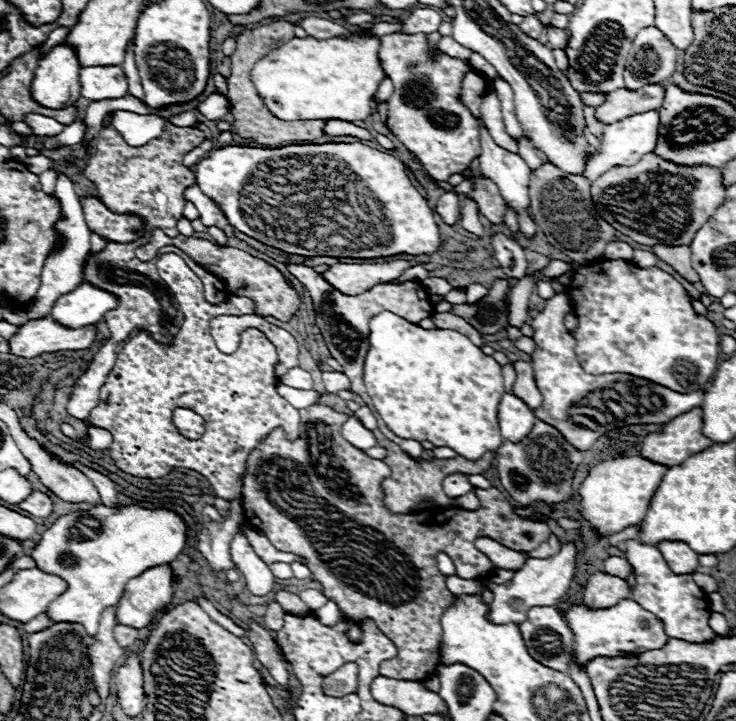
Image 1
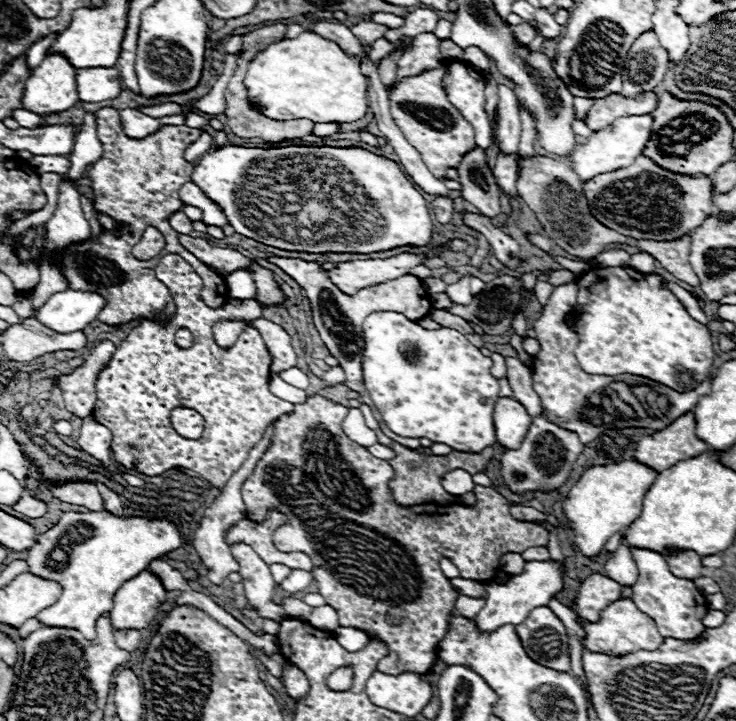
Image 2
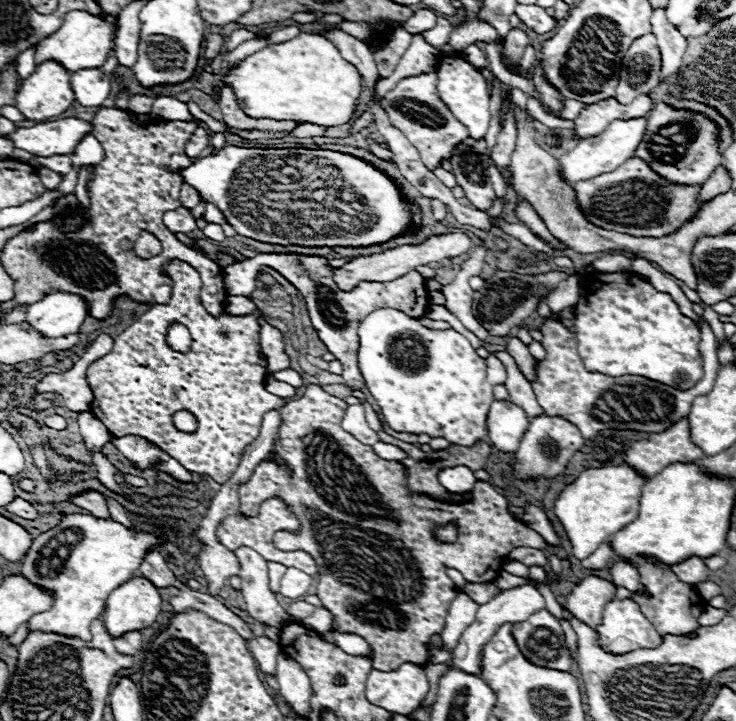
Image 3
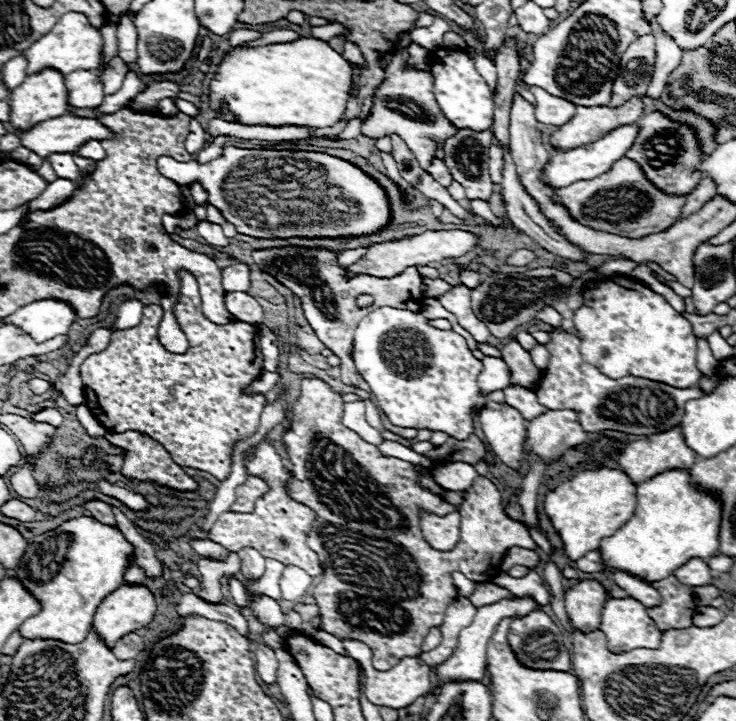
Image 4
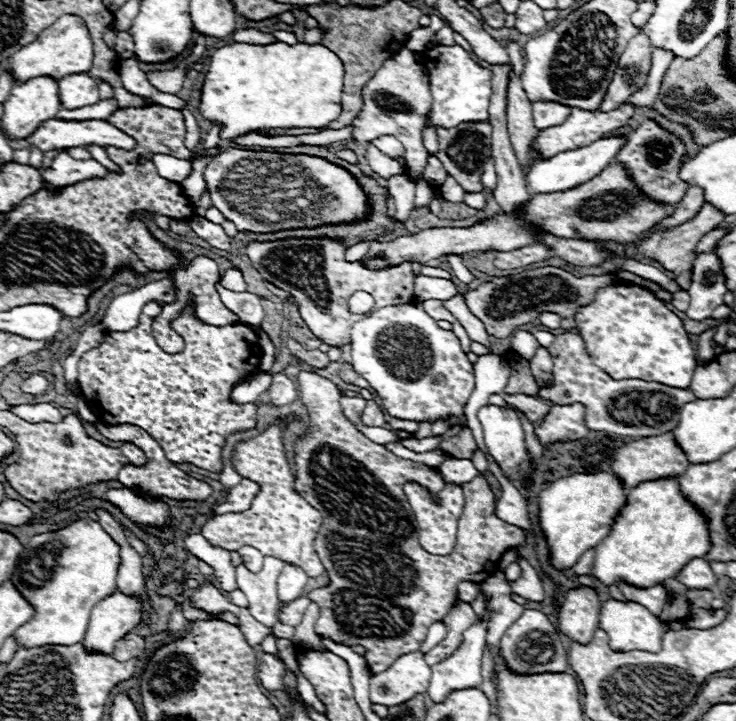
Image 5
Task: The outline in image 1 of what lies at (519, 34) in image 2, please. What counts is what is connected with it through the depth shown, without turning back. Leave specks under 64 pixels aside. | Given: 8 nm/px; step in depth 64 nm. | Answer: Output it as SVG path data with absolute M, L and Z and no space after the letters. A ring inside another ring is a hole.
M528 16L528 18L524 18L524 22L522 24L518 24L520 26L520 30L524 30L530 38L538 38L540 34L542 34L542 24L540 24L540 20L536 18L536 16Z

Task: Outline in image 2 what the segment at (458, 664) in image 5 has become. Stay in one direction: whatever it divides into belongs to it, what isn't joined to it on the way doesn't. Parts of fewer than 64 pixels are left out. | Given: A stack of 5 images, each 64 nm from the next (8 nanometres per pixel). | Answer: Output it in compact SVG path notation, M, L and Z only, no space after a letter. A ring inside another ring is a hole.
M552 560L548 562L526 562L524 572L518 576L512 576L510 584L494 584L494 582L486 582L486 590L488 590L488 600L484 604L484 608L478 612L476 616L476 626L482 632L492 632L504 624L520 624L528 618L528 614L536 608L536 606L546 606L550 602L552 596L556 596L562 590L562 574L564 568L560 564L554 564Z

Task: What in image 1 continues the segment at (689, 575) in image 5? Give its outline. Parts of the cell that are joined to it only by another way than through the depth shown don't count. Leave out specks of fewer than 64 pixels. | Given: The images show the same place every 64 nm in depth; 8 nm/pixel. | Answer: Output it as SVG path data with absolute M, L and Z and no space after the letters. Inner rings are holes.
M660 542L658 550L674 574L692 574L698 568L698 554L684 542Z

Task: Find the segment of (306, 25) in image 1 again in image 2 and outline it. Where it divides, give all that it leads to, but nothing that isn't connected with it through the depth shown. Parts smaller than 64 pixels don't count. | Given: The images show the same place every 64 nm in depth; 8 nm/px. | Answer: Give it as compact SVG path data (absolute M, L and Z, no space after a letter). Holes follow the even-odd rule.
M316 20L310 26L312 32L336 42L348 56L360 56L364 46L356 40L356 36L340 22L328 22L328 20Z

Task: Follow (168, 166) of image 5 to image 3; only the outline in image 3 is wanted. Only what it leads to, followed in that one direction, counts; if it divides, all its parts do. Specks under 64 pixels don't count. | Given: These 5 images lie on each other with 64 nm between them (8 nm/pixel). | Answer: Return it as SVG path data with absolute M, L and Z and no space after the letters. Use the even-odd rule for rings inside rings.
M226 146L216 156L194 160L184 168L182 178L194 186L208 202L218 206L236 228L236 234L248 236L270 244L304 244L304 246L370 246L386 242L410 228L412 222L420 224L418 212L400 202L394 182L368 166L366 162L330 150L308 148L240 148ZM270 198L282 198L280 202ZM268 214L268 216L266 216ZM272 218L272 220L270 220Z

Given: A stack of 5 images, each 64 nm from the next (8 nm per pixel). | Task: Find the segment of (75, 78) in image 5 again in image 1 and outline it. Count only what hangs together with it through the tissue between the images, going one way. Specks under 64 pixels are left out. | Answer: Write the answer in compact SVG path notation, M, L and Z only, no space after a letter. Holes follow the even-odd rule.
M90 66L80 70L80 94L92 102L122 98L128 94L126 76L120 66Z

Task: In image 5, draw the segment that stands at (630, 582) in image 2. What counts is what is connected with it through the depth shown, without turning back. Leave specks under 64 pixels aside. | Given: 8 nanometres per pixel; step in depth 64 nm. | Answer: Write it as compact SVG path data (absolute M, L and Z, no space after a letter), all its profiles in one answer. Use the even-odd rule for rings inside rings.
M618 582L618 588L622 590L622 594L628 602L638 602L638 604L646 606L654 616L660 616L662 608L670 600L670 594L668 594L666 586L662 586L662 584L656 584L652 588L634 588L624 582Z

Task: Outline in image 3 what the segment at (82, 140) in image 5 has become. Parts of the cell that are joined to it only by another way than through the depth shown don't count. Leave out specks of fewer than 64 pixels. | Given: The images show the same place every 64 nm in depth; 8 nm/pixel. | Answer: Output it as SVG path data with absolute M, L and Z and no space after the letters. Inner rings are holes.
M62 118L52 122L40 122L28 128L18 128L8 138L16 148L22 148L34 156L74 154L78 142L92 132L92 124L82 118Z

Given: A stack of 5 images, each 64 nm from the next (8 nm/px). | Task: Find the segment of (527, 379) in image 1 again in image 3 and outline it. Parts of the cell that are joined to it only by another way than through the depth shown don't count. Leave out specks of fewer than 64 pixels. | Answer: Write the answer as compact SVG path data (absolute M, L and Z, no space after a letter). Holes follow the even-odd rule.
M494 352L494 356L498 360L504 362L506 366L506 372L508 372L508 380L506 380L506 390L508 390L508 400L514 402L516 406L520 406L528 418L536 418L536 416L542 416L544 410L540 408L538 400L536 400L536 394L530 386L528 380L524 380L524 376L520 374L518 366L514 364L512 356L508 352Z

